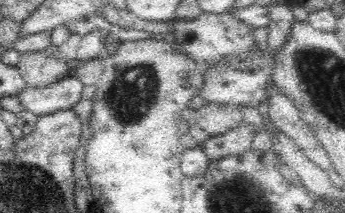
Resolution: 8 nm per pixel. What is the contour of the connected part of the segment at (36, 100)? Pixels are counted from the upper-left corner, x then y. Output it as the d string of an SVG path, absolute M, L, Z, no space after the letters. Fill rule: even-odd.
M70 76L45 88L26 87L17 95L25 110L36 115L47 115L73 108L81 100L83 87L77 78Z

